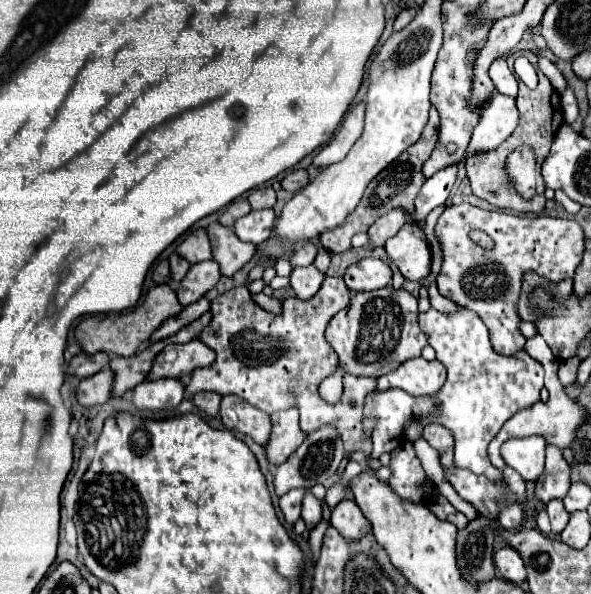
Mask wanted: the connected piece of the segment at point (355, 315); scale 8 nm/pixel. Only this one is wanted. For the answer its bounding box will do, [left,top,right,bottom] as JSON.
[319,287,427,403]

